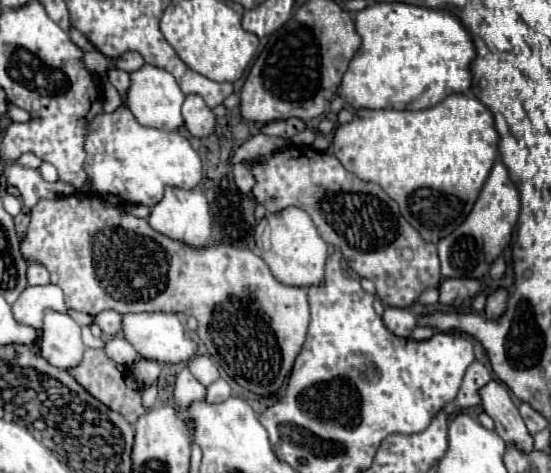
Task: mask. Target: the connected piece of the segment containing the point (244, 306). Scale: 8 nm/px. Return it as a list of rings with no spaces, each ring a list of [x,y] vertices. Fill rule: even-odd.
[[[74,193],[68,197],[40,199],[30,211],[30,223],[20,241],[20,253],[28,263],[40,263],[50,271],[50,283],[64,291],[68,307],[92,317],[104,309],[118,313],[162,311],[196,317],[198,337],[208,353],[238,385],[258,395],[278,395],[282,391],[310,323],[306,289],[290,287],[274,279],[268,265],[254,251],[226,243],[206,247],[186,245],[154,231],[146,219],[104,205],[98,195]]]

